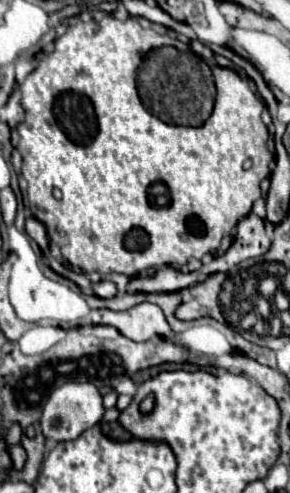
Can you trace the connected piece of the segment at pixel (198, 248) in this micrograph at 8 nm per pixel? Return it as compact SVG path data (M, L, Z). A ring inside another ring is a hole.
M104 17L100 21L88 21L88 23L74 23L68 25L66 33L56 37L54 51L42 53L38 59L38 67L26 77L26 81L20 85L20 105L24 109L24 121L18 123L18 143L16 149L22 155L22 177L28 181L28 203L30 211L36 219L40 219L46 227L52 227L48 233L50 239L60 247L60 253L66 257L66 261L72 267L78 267L82 271L98 271L102 275L106 273L124 273L128 277L138 275L142 269L148 267L162 267L162 265L186 265L188 259L202 259L206 253L220 247L222 237L232 235L236 223L246 217L254 205L254 201L260 197L260 181L270 175L270 161L274 159L272 153L266 149L266 137L268 129L262 121L262 109L264 105L256 99L256 95L250 91L248 83L238 77L236 71L226 67L212 67L214 81L216 81L216 103L202 127L174 127L162 123L158 117L148 113L136 93L136 71L142 63L146 51L154 47L162 47L166 43L178 45L178 41L170 35L160 35L150 27L142 27L136 17L128 17L126 21L118 21L114 17ZM52 189L60 189L62 199L58 201L52 195Z

